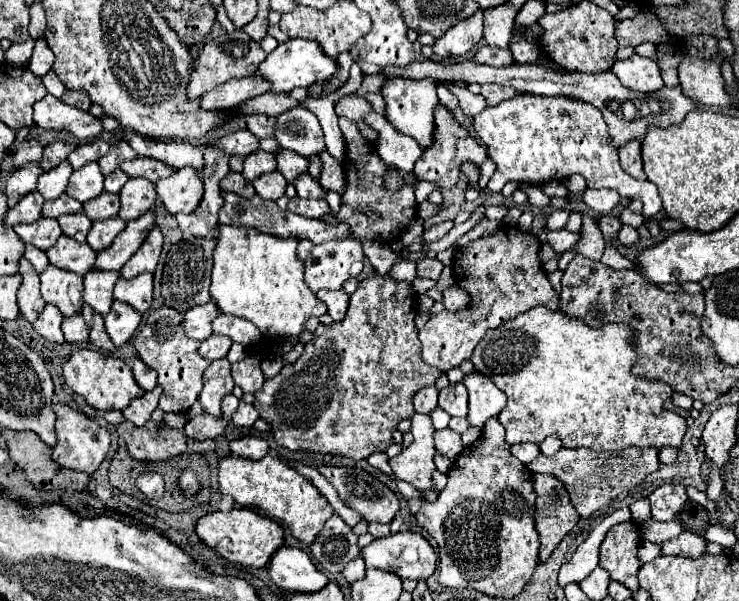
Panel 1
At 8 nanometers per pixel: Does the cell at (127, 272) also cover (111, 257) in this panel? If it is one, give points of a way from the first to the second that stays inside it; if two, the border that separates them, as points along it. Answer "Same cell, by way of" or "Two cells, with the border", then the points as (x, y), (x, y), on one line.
Two cells, with the border (120, 273), (124, 264), (128, 262), (132, 254), (136, 252), (141, 243), (146, 239), (146, 236), (148, 236), (147, 231), (150, 231), (155, 225)

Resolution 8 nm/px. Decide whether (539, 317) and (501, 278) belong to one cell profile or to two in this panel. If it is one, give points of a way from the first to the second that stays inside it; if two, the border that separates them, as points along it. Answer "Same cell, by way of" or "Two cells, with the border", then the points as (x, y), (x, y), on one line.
Two cells, with the border (494, 328), (502, 326), (502, 324), (509, 322), (512, 318), (516, 318), (518, 314), (531, 310), (536, 306), (545, 306), (551, 311), (559, 310)

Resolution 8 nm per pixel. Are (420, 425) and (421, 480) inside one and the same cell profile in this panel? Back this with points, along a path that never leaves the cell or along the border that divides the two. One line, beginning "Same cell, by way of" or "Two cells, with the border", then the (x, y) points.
Same cell, by way of (423, 456)

